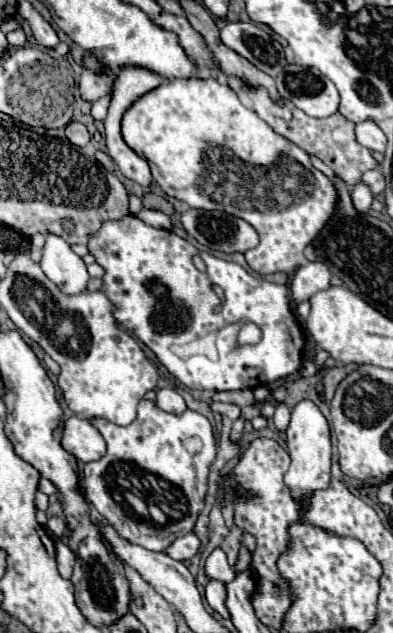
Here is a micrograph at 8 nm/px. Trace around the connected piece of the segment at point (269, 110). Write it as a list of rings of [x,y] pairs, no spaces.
[[[246,87],[246,93],[254,105],[254,111],[276,131],[280,133],[284,139],[292,141],[294,145],[298,145],[300,149],[304,149],[310,155],[316,155],[318,159],[322,159],[338,177],[342,177],[348,185],[354,185],[362,179],[364,171],[376,169],[376,161],[372,157],[372,151],[362,147],[356,137],[354,137],[354,123],[344,119],[340,113],[330,115],[328,119],[312,119],[306,113],[302,113],[300,109],[296,109],[290,101],[286,101],[284,105],[276,105],[270,101],[268,93],[262,87]]]

